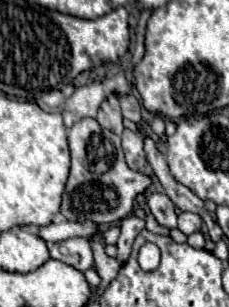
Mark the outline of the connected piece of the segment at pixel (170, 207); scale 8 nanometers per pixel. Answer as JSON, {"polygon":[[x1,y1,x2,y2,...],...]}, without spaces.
{"polygon":[[152,193,148,197,148,209,154,215,156,223,168,229,176,227,176,213,174,213,174,203,164,195,164,193]]}

